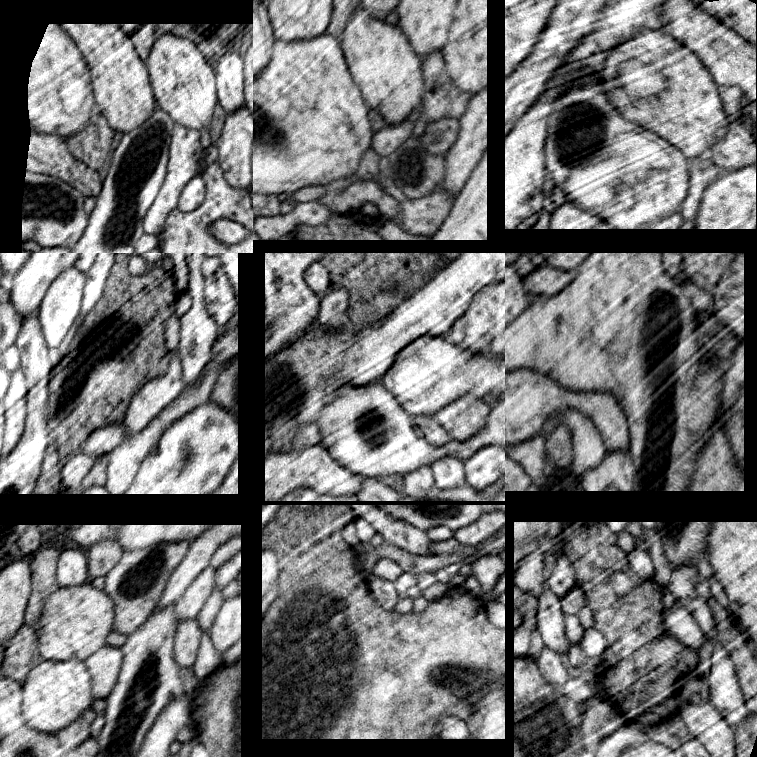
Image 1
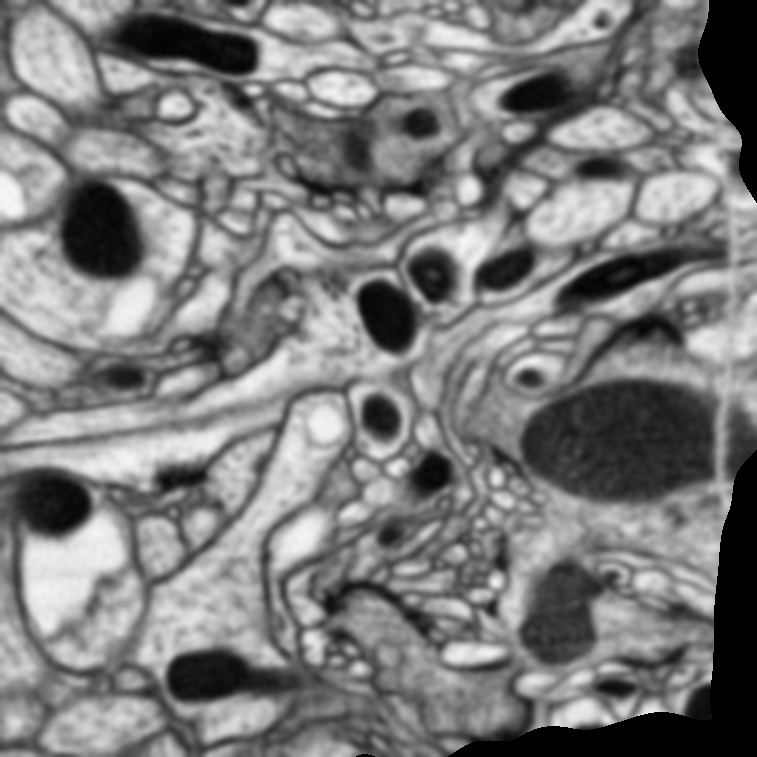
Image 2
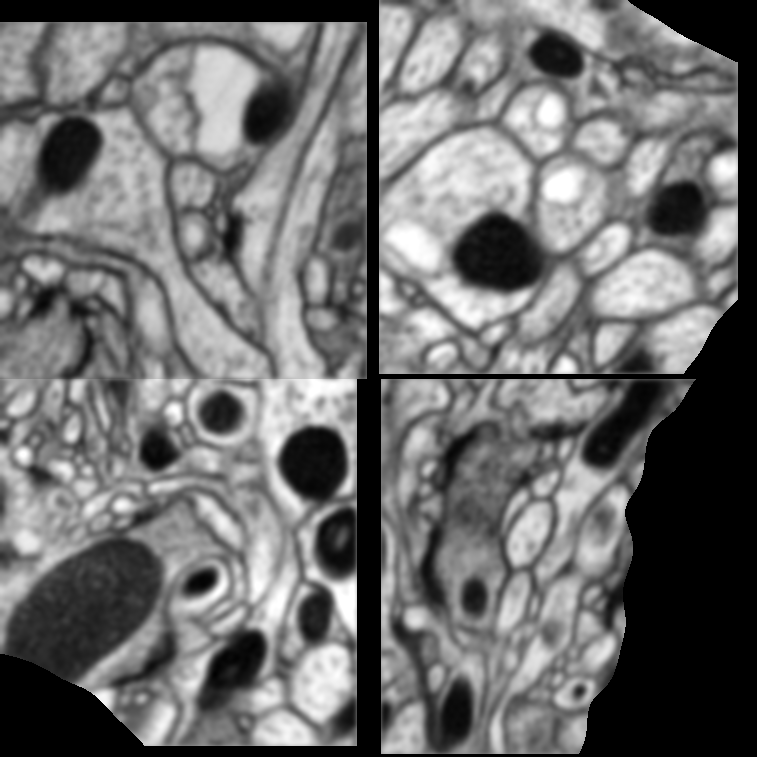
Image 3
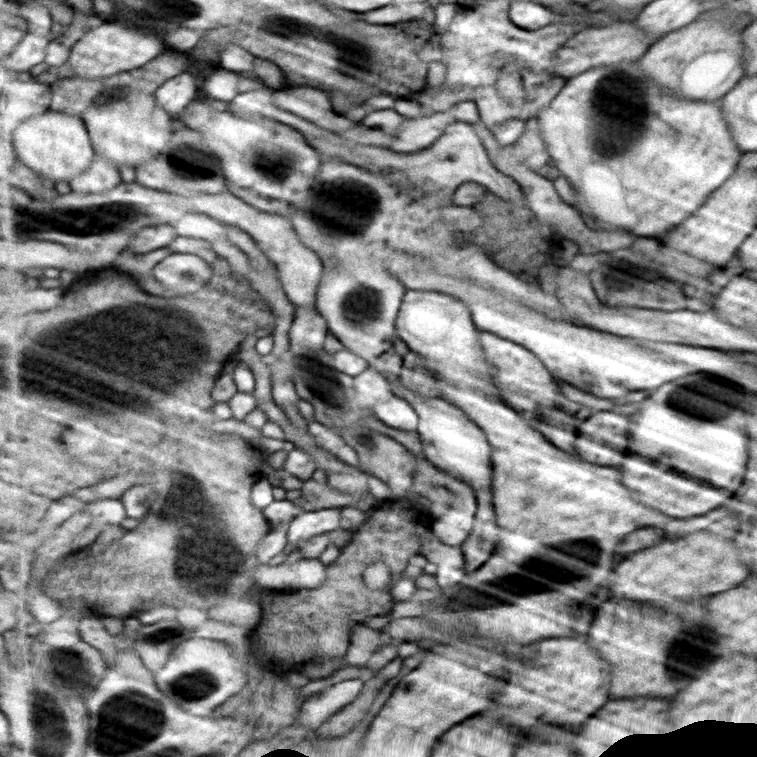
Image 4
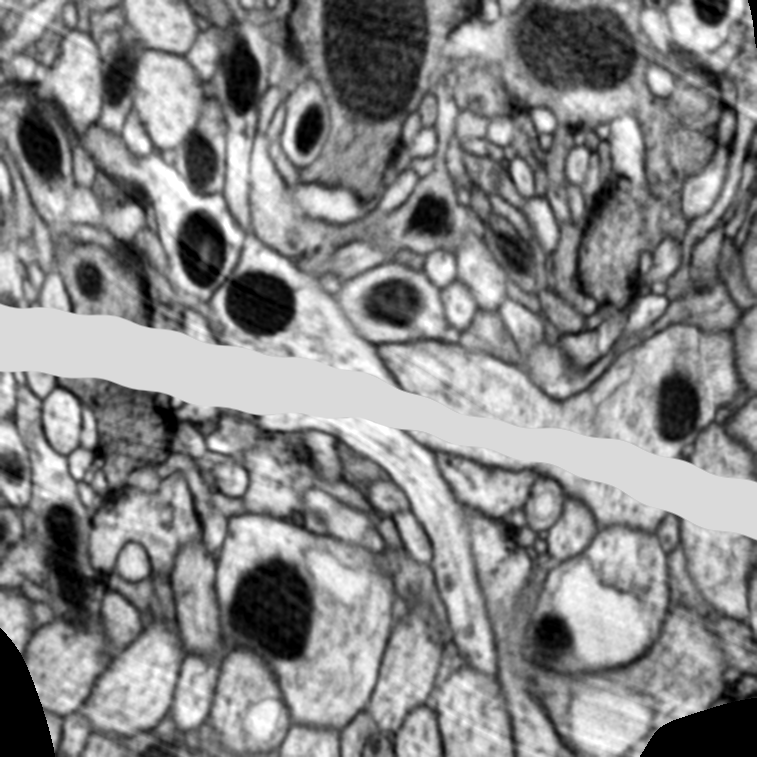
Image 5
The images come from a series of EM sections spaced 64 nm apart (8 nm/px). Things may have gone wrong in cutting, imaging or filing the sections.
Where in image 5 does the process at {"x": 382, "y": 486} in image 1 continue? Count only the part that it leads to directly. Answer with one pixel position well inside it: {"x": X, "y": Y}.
{"x": 353, "y": 260}

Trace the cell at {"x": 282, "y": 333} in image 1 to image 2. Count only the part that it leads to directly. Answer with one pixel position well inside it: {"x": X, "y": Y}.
{"x": 294, "y": 247}

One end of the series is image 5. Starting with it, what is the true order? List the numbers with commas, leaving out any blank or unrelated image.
5, 3, 2, 4, 1

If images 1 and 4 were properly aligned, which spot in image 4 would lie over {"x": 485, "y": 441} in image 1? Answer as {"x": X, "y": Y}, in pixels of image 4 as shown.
{"x": 415, "y": 403}

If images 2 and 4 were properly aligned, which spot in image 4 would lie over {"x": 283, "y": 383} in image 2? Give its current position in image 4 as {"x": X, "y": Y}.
{"x": 478, "y": 288}

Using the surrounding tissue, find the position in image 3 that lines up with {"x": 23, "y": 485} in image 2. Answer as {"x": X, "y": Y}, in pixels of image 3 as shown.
{"x": 294, "y": 91}

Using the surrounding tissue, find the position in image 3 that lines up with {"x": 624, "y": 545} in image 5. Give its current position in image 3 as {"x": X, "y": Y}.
{"x": 158, "y": 124}

